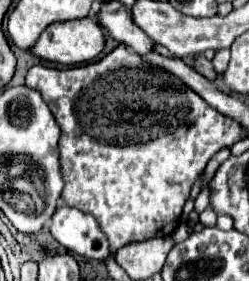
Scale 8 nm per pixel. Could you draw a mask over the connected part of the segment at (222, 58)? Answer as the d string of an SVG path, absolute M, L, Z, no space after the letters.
M220 49L220 51L216 51L216 55L214 55L214 59L212 59L214 69L216 69L218 73L222 73L222 71L226 69L228 61L230 61L230 49Z

